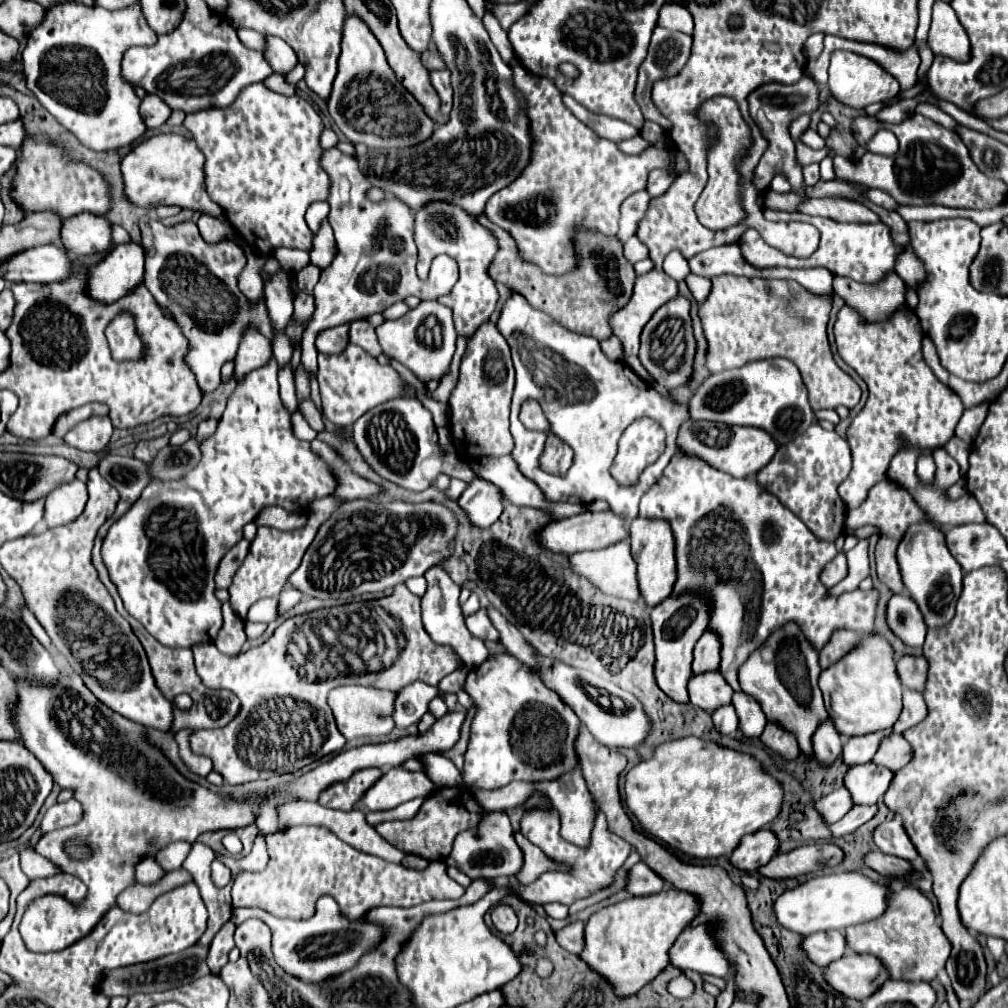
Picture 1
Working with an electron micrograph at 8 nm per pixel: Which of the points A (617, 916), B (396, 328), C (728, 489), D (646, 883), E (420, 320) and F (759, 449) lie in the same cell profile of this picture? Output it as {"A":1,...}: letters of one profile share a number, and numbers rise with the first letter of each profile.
{"A":1,"B":2,"C":3,"D":4,"E":2,"F":5}

